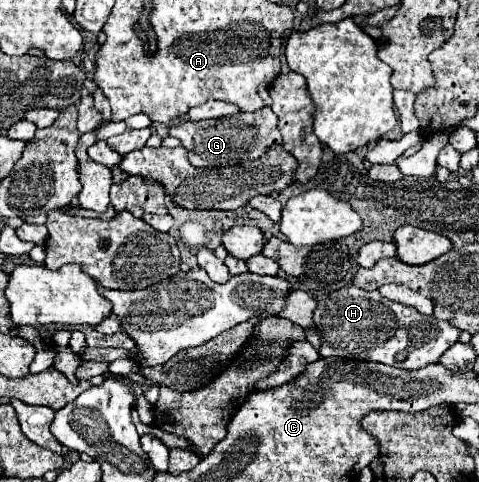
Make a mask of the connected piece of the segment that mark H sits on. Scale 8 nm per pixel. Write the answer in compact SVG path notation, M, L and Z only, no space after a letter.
M348 284L318 302L314 326L322 340L322 356L372 360L404 370L418 370L438 362L460 336L460 330L444 320L424 316L412 306L384 298L378 290L368 292L354 284Z

